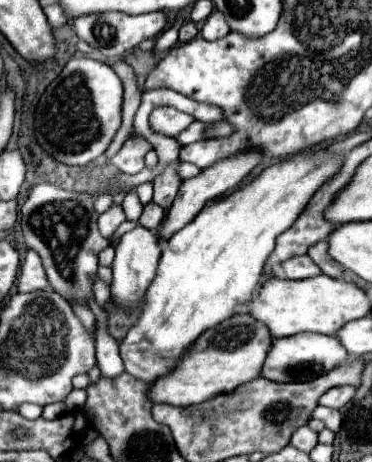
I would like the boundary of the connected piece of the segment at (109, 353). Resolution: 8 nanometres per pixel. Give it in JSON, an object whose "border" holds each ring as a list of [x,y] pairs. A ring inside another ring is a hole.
{"border":[[[94,299],[88,301],[92,313],[96,315],[98,321],[98,337],[96,337],[96,367],[100,369],[100,377],[114,379],[124,373],[122,359],[118,355],[118,343],[106,333],[106,315],[98,307]]]}

